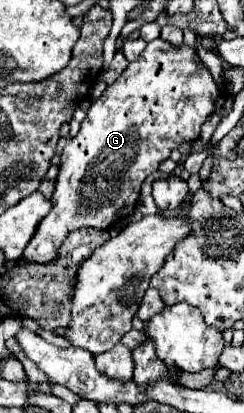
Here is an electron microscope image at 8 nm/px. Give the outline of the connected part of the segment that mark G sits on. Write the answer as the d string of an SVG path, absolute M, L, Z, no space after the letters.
M154 40L146 46L144 54L128 64L128 68L116 78L114 84L106 86L104 94L92 102L86 118L82 120L80 132L72 138L62 152L60 174L52 196L52 210L40 222L32 242L24 250L22 258L28 262L50 262L56 258L60 242L76 228L108 228L118 212L134 212L140 198L142 180L158 170L158 166L170 156L182 142L194 142L200 136L200 126L214 112L216 100L222 96L222 88L216 86L206 66L196 66L196 50L190 46L172 46L164 40Z

